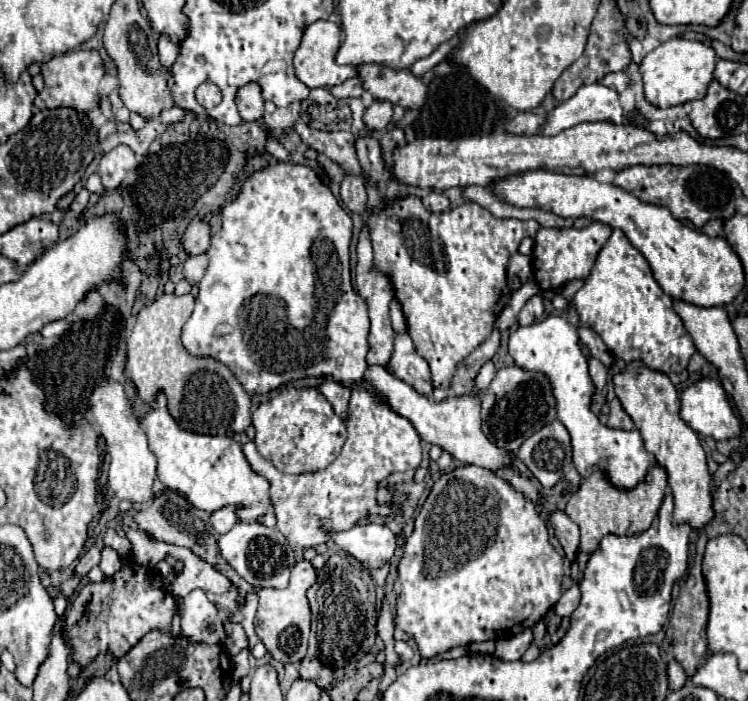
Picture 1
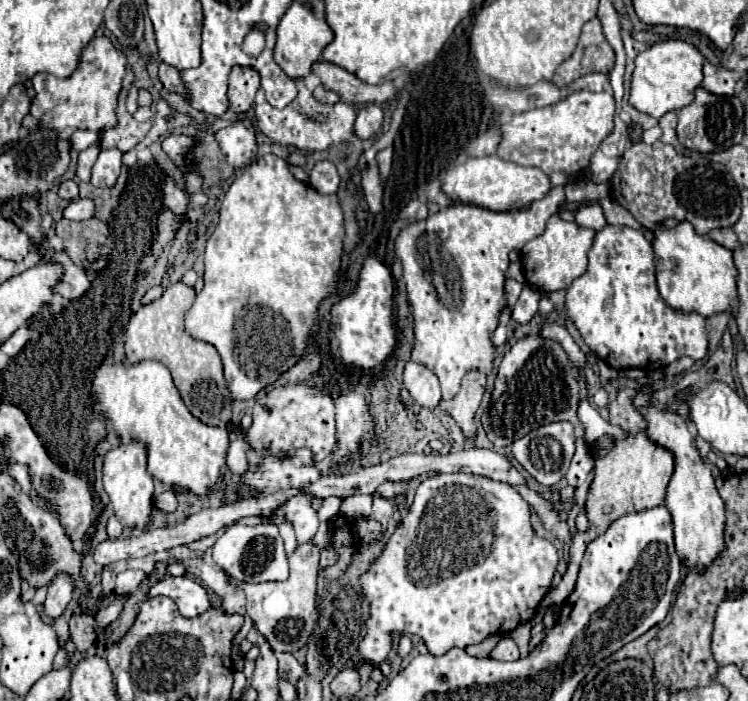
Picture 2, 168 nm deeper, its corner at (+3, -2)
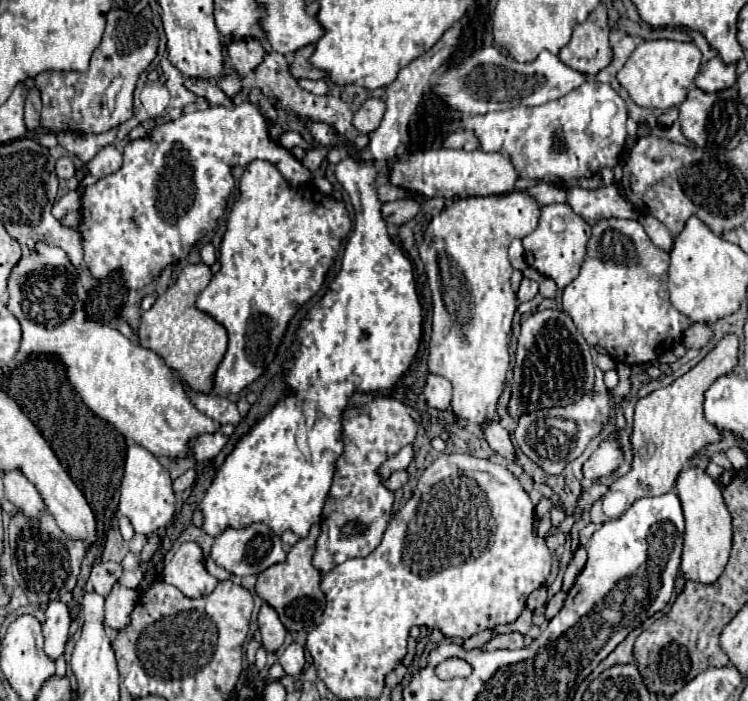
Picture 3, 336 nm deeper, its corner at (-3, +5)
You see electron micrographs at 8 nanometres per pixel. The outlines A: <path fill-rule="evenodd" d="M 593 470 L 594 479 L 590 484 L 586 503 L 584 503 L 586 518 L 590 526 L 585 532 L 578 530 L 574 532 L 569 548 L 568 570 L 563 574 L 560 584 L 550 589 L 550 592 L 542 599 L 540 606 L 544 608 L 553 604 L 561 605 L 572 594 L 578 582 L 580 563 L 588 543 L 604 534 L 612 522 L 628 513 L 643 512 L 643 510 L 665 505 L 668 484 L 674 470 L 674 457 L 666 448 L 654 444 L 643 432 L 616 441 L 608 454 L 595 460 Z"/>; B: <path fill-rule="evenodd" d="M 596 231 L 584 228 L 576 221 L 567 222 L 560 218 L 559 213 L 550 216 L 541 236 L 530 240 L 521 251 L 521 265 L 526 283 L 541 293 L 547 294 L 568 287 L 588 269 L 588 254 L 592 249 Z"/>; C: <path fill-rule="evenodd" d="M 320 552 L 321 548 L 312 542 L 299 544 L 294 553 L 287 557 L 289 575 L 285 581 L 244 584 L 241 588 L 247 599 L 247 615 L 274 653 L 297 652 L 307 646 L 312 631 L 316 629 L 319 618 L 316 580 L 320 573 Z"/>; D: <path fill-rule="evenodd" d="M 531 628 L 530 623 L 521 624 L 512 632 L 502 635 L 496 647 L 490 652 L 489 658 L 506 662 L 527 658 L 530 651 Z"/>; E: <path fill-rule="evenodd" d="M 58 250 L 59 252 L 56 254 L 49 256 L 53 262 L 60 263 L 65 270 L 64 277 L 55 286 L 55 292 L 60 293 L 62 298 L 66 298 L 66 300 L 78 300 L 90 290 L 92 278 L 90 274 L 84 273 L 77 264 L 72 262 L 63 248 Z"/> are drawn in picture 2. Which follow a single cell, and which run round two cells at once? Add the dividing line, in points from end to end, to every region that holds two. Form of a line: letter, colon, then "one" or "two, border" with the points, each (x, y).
A: one
B: one
C: one
D: two, border (506, 634), (515, 642), (519, 658)
E: one

